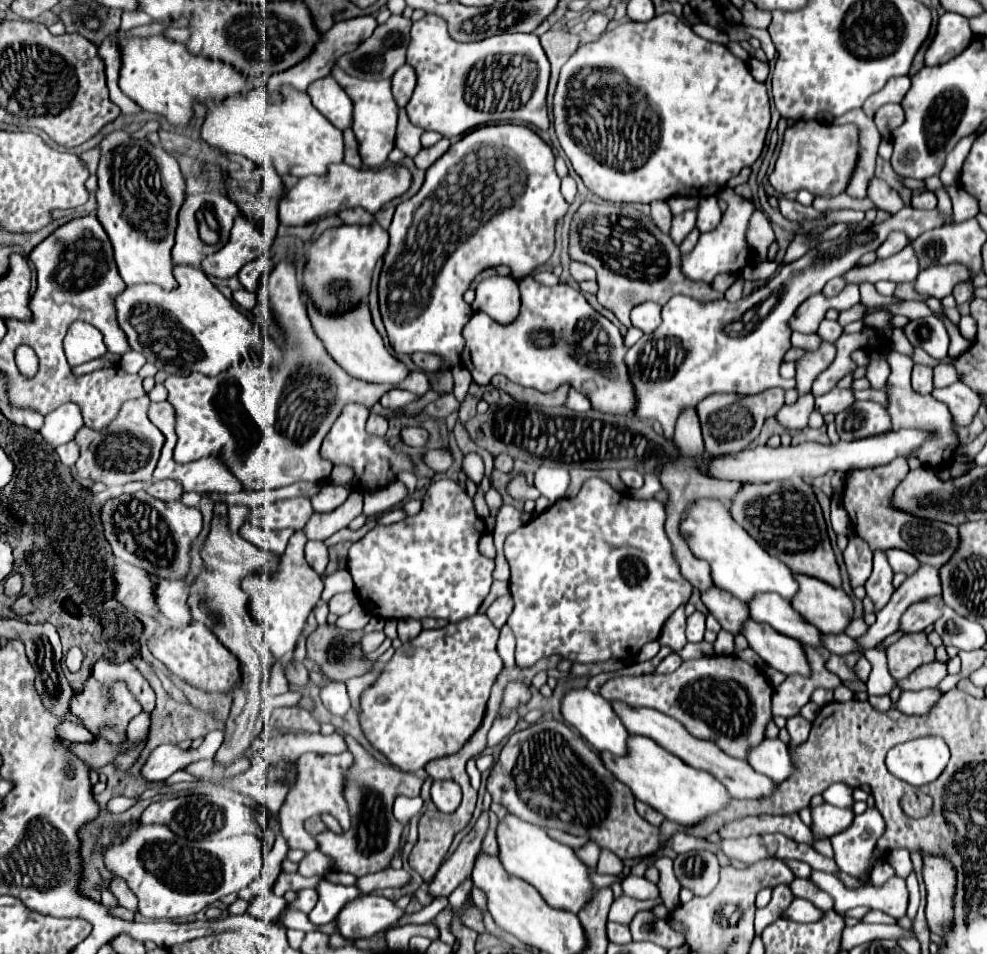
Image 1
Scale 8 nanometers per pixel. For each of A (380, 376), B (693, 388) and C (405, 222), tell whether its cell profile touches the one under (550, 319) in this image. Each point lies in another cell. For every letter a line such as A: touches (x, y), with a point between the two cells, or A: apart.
A: apart
B: touches (629, 381)
C: touches (464, 338)

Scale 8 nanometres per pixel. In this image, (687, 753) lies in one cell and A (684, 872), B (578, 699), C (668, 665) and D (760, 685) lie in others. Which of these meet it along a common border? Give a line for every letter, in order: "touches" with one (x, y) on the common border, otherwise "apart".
A: apart
B: touches (619, 718)
C: apart
D: touches (682, 725)

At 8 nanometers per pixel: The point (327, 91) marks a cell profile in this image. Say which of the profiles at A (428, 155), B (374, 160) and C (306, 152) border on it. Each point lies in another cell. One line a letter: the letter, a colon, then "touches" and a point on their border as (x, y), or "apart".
A: apart
B: touches (347, 96)
C: touches (322, 114)

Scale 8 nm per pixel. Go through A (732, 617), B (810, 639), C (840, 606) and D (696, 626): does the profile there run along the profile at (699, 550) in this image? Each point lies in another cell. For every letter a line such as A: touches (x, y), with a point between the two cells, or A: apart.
A: touches (731, 594)
B: touches (770, 592)
C: touches (798, 586)
D: apart

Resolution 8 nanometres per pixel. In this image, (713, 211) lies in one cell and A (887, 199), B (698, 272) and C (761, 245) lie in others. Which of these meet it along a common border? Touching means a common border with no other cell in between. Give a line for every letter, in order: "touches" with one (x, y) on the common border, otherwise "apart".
A: apart
B: touches (715, 227)
C: apart

